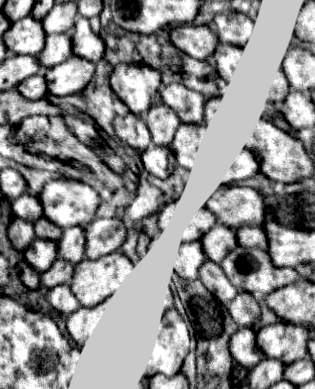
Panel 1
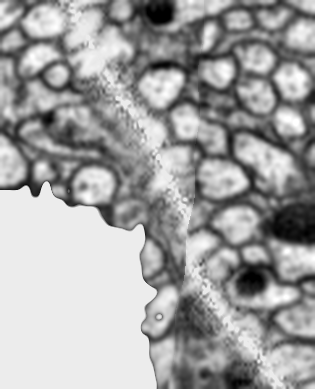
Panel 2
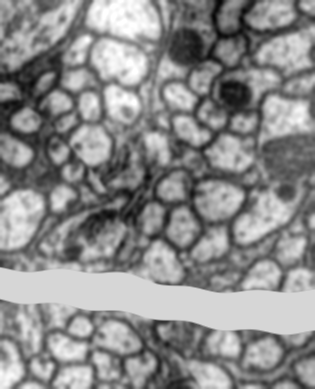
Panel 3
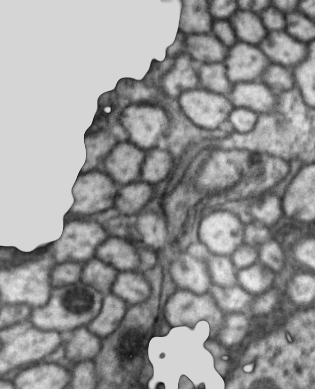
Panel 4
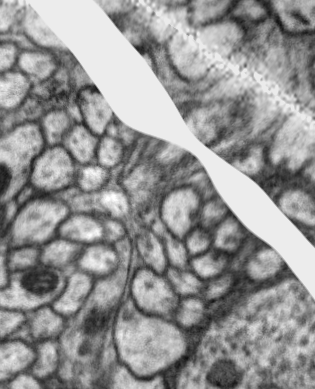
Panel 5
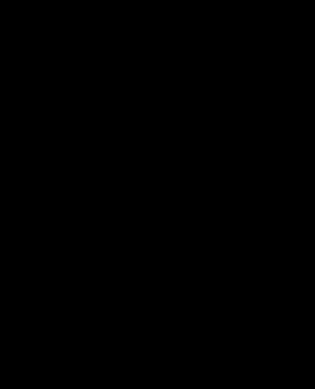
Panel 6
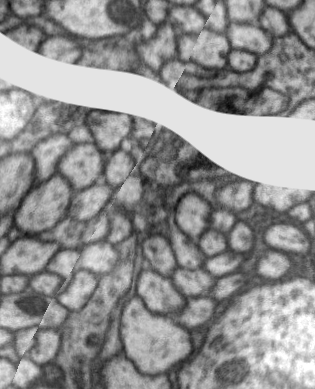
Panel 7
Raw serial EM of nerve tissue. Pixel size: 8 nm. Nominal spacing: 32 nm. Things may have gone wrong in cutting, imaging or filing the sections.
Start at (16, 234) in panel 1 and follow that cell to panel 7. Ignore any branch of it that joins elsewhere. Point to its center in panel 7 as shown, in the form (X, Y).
(241, 238)

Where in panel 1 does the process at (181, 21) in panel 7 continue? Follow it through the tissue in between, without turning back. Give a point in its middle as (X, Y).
(61, 17)

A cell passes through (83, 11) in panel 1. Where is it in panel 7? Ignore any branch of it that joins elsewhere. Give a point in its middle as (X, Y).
(157, 8)

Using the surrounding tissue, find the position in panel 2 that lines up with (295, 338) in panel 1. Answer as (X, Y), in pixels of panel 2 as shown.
(304, 357)

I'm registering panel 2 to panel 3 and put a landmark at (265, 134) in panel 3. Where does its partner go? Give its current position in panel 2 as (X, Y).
(279, 244)

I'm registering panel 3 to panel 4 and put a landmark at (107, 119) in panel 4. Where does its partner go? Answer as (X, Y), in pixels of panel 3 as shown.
(200, 274)

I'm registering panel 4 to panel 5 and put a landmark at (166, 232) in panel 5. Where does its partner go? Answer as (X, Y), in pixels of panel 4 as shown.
(205, 251)

